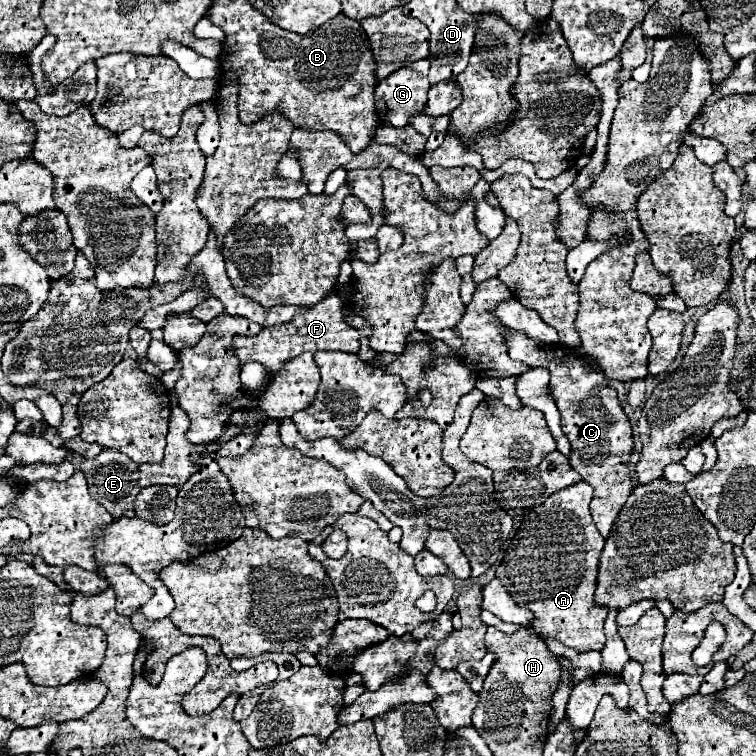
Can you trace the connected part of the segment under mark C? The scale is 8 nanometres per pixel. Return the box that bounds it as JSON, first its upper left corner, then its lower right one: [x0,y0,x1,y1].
[506,331,632,537]

